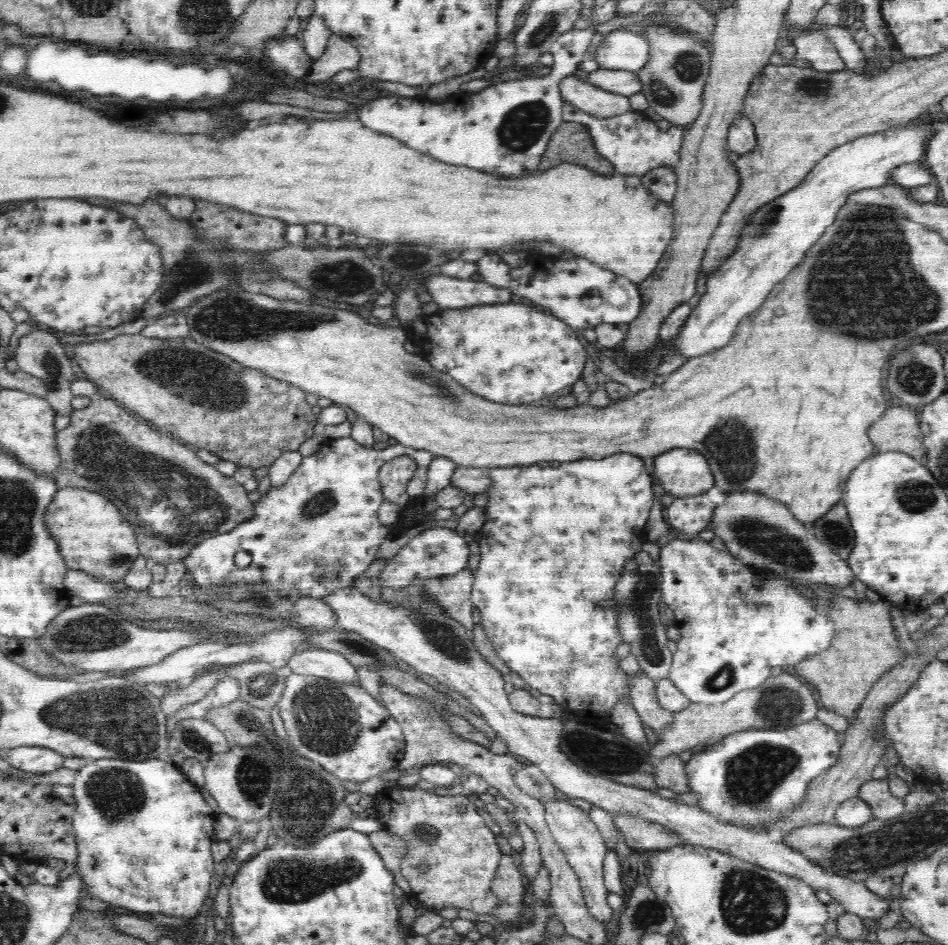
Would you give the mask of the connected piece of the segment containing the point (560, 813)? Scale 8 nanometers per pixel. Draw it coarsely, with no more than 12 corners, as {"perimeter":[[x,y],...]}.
{"perimeter":[[544,801],[545,821],[578,875],[590,914],[612,918],[602,826],[569,801]]}

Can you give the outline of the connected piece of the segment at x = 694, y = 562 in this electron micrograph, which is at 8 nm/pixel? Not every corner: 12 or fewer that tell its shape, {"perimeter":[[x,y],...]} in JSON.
{"perimeter":[[701,538],[659,553],[669,680],[728,702],[836,628],[804,585]]}

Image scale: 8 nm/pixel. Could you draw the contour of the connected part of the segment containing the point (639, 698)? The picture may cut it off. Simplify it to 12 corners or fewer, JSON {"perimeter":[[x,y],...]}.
{"perimeter":[[642,671],[629,675],[631,704],[656,733],[674,722],[660,707],[656,680]]}

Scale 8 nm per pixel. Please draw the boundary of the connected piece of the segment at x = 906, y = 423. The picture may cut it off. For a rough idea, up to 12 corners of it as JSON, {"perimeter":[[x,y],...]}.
{"perimeter":[[888,408],[868,427],[877,452],[908,452],[926,447],[919,411]]}

